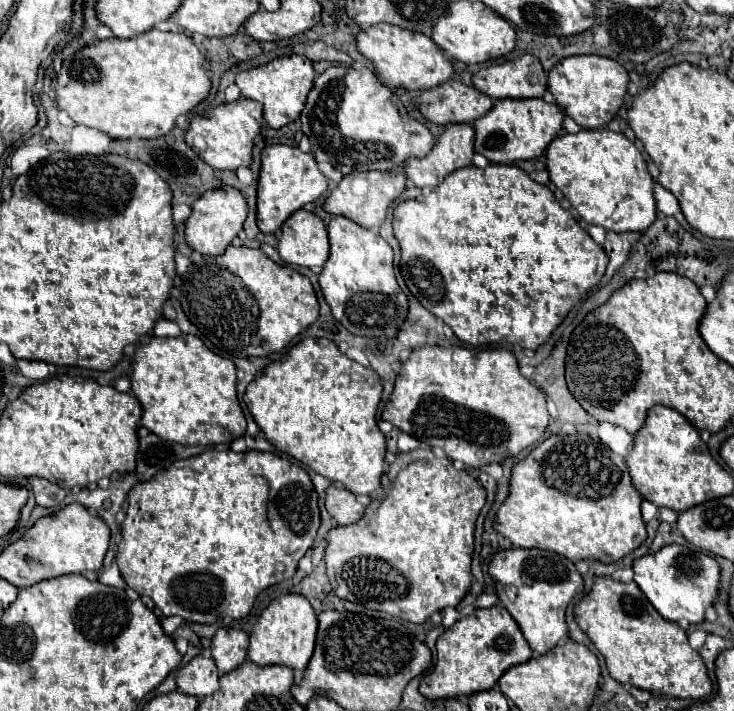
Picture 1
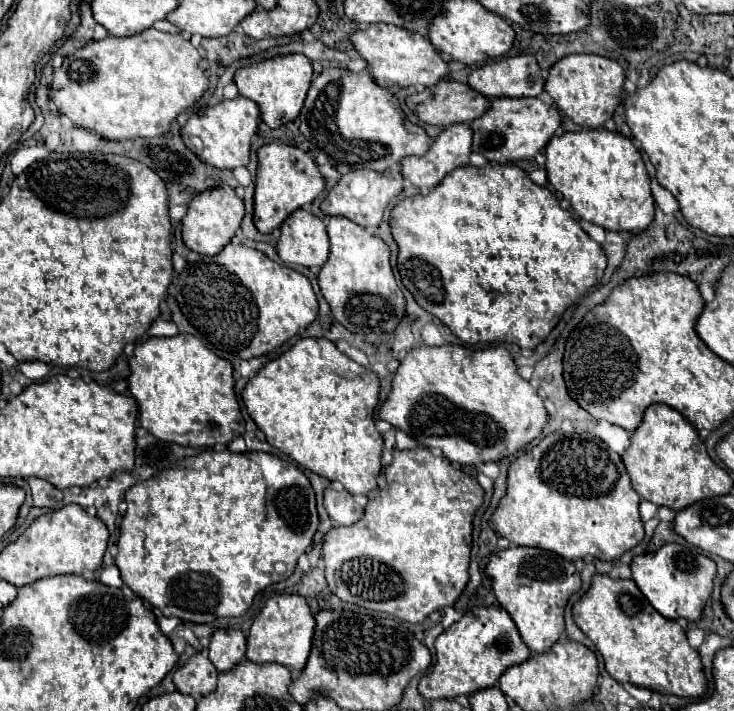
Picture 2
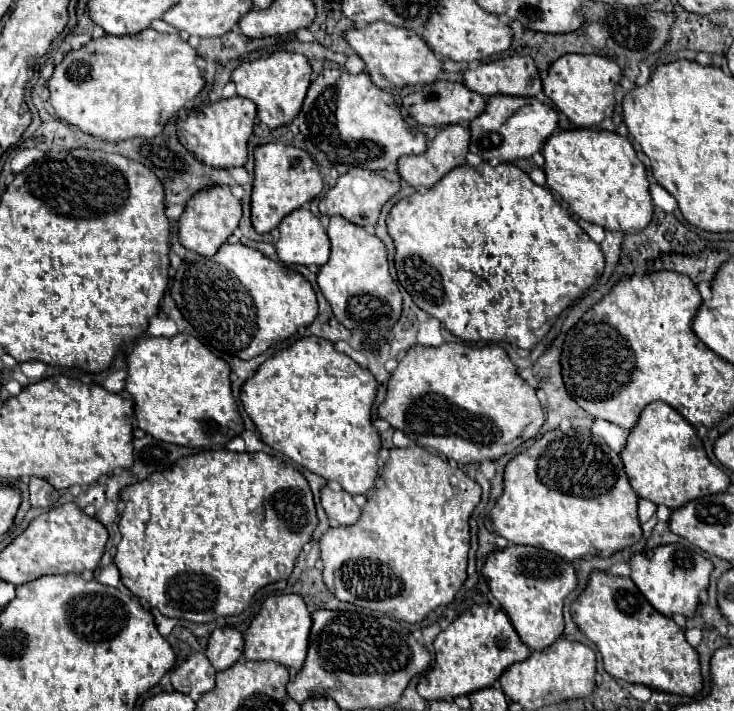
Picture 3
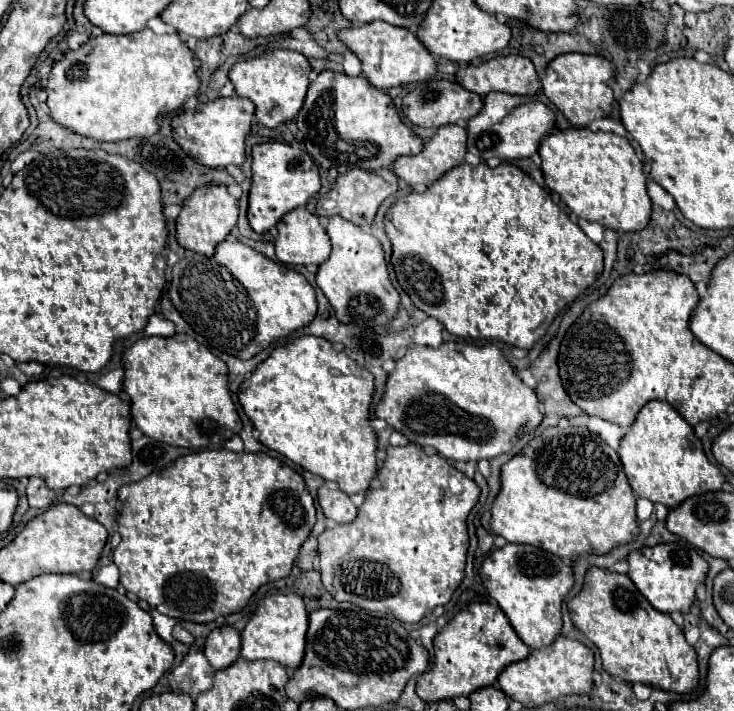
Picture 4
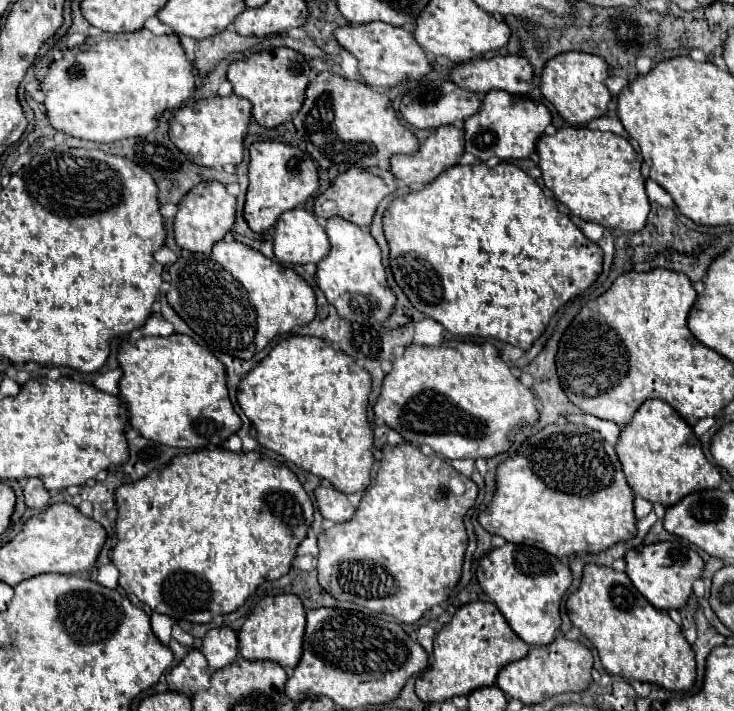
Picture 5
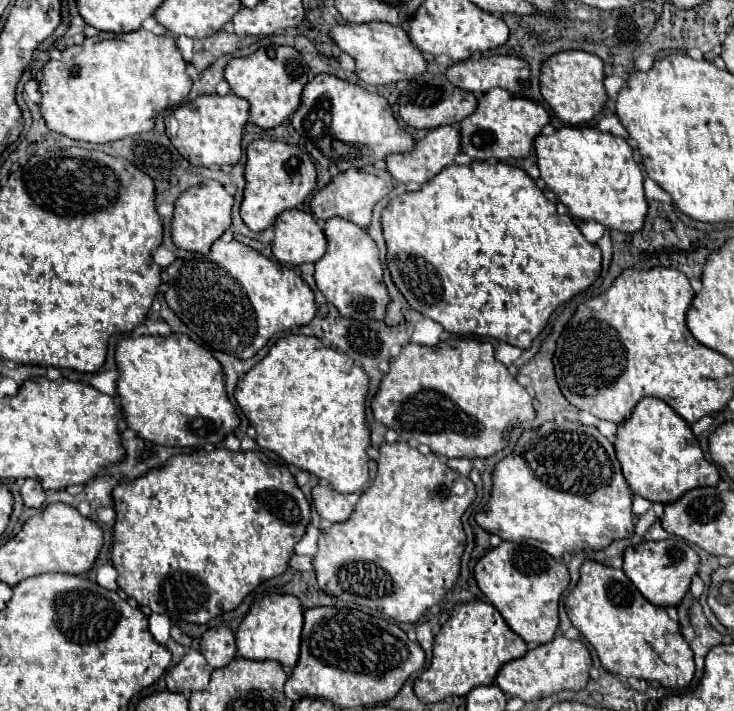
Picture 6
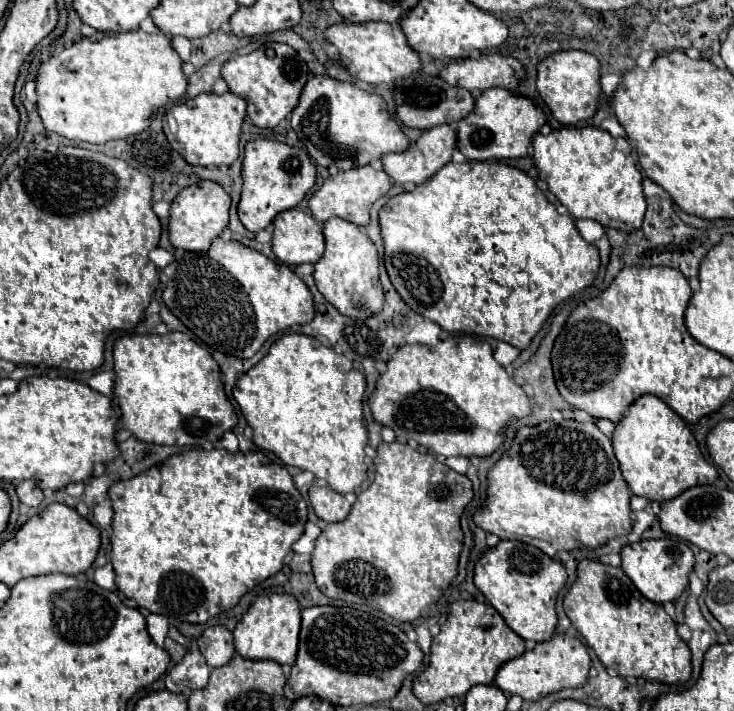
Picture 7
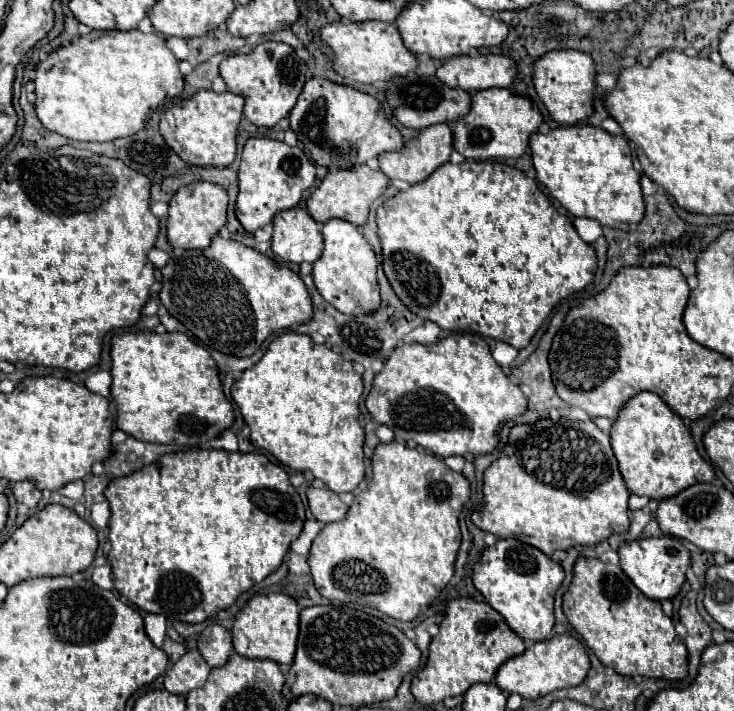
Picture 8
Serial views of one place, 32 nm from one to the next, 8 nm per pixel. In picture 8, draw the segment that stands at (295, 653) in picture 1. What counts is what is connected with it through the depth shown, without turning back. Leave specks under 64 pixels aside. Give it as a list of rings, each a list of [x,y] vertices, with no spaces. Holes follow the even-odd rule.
[[[260,594],[252,596],[236,614],[232,628],[234,652],[246,658],[268,658],[278,664],[292,664],[296,652],[300,610],[288,594]]]

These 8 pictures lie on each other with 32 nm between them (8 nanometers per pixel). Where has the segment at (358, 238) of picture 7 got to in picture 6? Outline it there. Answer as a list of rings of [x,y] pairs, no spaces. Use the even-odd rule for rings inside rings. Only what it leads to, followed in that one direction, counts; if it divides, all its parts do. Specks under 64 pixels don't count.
[[[330,218],[324,226],[324,234],[328,240],[328,248],[326,254],[316,262],[314,272],[318,290],[330,304],[338,308],[344,318],[372,320],[384,316],[388,290],[382,284],[380,254],[374,240],[360,226],[342,218]]]

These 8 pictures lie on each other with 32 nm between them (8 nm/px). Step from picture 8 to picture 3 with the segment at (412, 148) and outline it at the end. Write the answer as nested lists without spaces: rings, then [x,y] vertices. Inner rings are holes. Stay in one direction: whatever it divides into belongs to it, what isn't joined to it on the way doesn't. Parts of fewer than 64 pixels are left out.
[[[452,124],[452,126],[444,126],[440,128],[440,132],[434,136],[434,140],[428,142],[428,148],[424,154],[418,156],[402,156],[398,160],[398,174],[402,180],[406,180],[410,186],[416,191],[425,193],[434,186],[444,174],[448,174],[452,168],[462,166],[466,162],[466,152],[468,152],[468,144],[470,144],[470,132],[466,126],[460,124]]]

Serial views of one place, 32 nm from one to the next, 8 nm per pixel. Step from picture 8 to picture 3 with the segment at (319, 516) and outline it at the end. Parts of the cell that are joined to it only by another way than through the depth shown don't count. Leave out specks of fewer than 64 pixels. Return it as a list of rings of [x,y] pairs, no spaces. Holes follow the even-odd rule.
[[[322,488],[320,490],[320,502],[330,520],[336,520],[342,526],[348,526],[358,520],[360,508],[354,504],[352,496],[344,490],[330,490]]]

